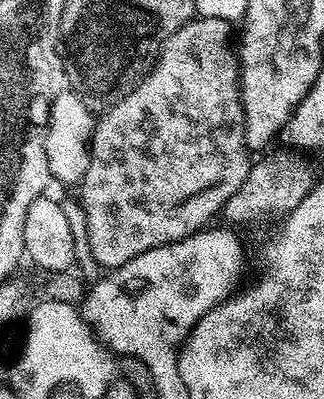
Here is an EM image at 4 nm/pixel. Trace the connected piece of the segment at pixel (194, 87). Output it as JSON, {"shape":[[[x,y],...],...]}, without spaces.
{"shape":[[[197,16],[187,22],[178,32],[174,32],[164,42],[160,56],[152,66],[152,71],[141,78],[137,86],[122,100],[118,100],[110,109],[103,111],[95,119],[89,152],[89,167],[79,183],[80,206],[84,209],[84,230],[88,233],[88,250],[92,258],[104,268],[125,266],[132,258],[142,256],[142,252],[153,250],[159,246],[168,246],[171,242],[180,242],[189,238],[209,225],[212,217],[223,211],[226,200],[242,188],[248,175],[250,151],[244,140],[244,105],[240,103],[240,64],[237,51],[234,49],[233,23],[221,18],[205,18]]]}

